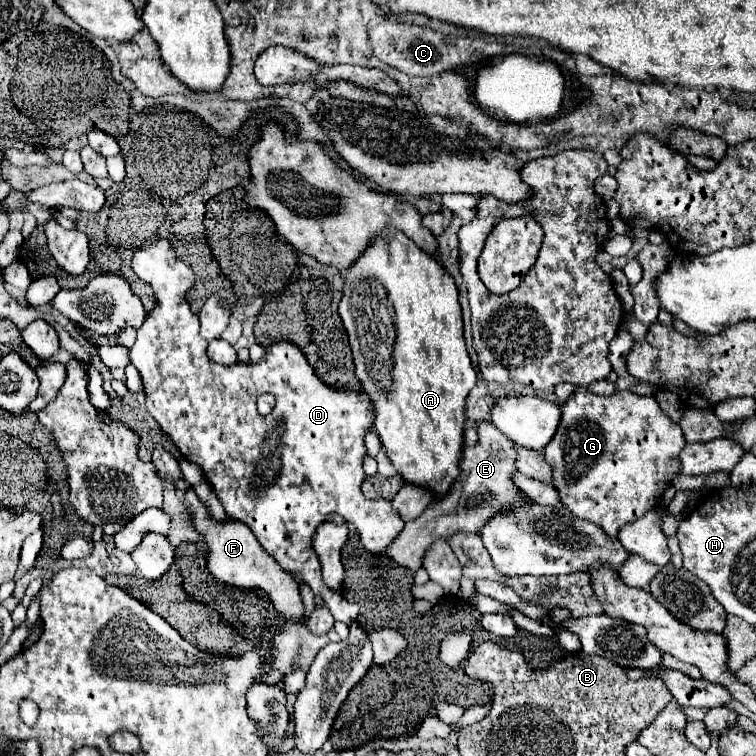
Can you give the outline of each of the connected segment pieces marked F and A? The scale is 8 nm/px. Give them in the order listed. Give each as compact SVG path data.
M193 490L187 492L187 502L191 504L193 508L193 524L195 528L205 536L207 540L207 546L209 546L209 554L207 554L207 568L209 572L231 584L231 586L237 586L237 588L255 588L255 590L263 590L267 592L267 596L271 598L273 606L277 608L277 612L283 616L283 620L287 624L301 624L305 618L303 618L303 602L301 602L301 592L299 592L299 584L295 582L295 578L281 570L281 566L275 562L275 558L271 554L267 554L263 550L263 546L257 542L255 534L245 526L245 524L239 524L235 520L229 520L225 524L221 522L215 522L207 508L199 502L199 498L195 496Z
M387 228L389 230L381 230L347 268L339 314L349 334L355 374L377 412L373 428L383 442L383 450L407 482L427 482L427 486L435 486L435 498L439 498L443 490L451 488L451 478L455 478L455 470L459 470L459 458L463 456L465 398L473 390L477 376L465 350L455 280L433 254L421 250L397 228Z

